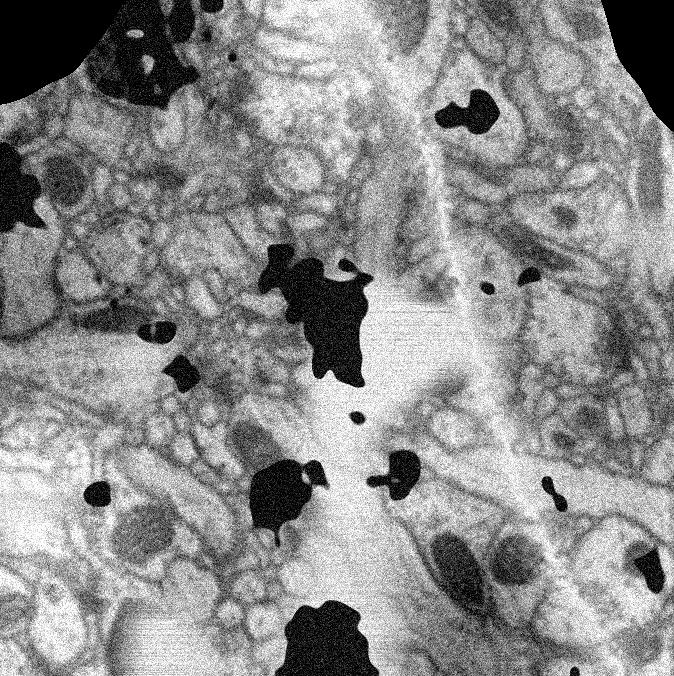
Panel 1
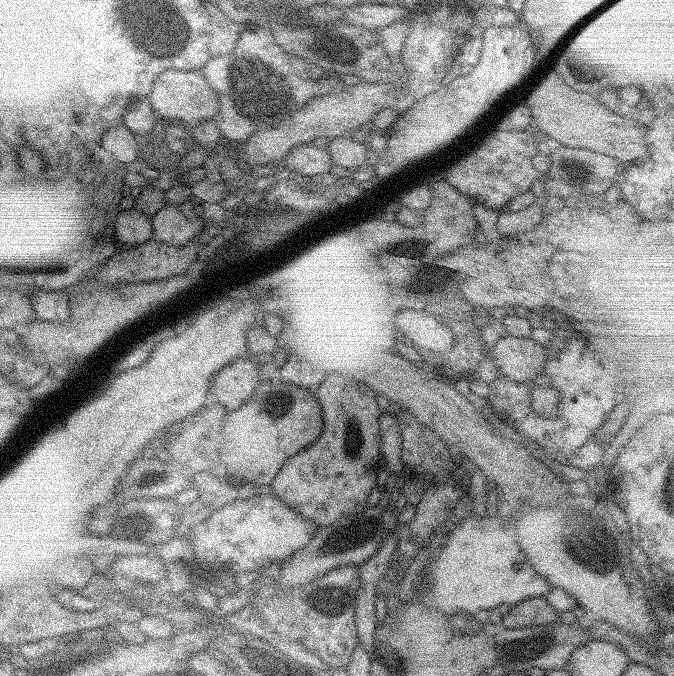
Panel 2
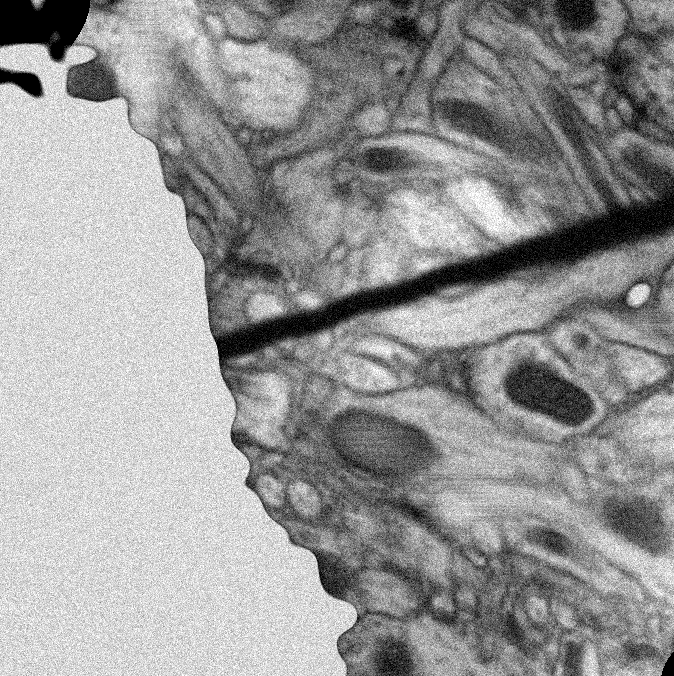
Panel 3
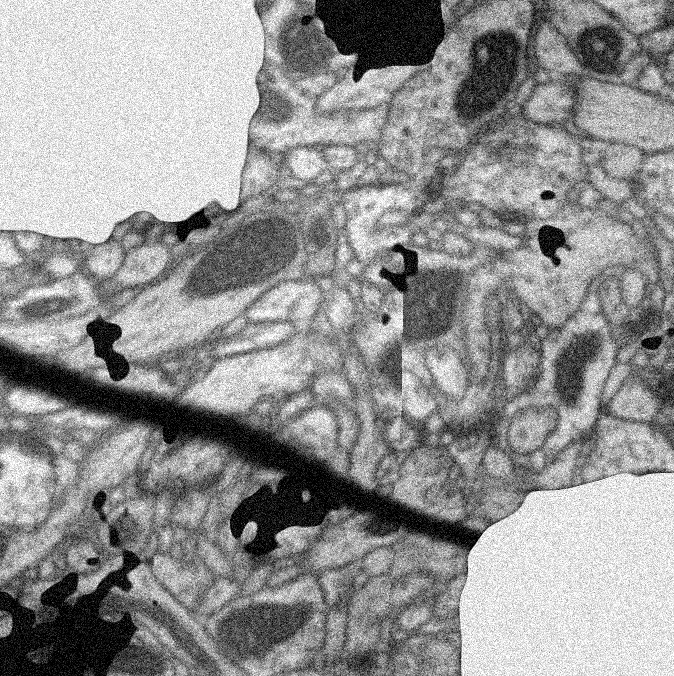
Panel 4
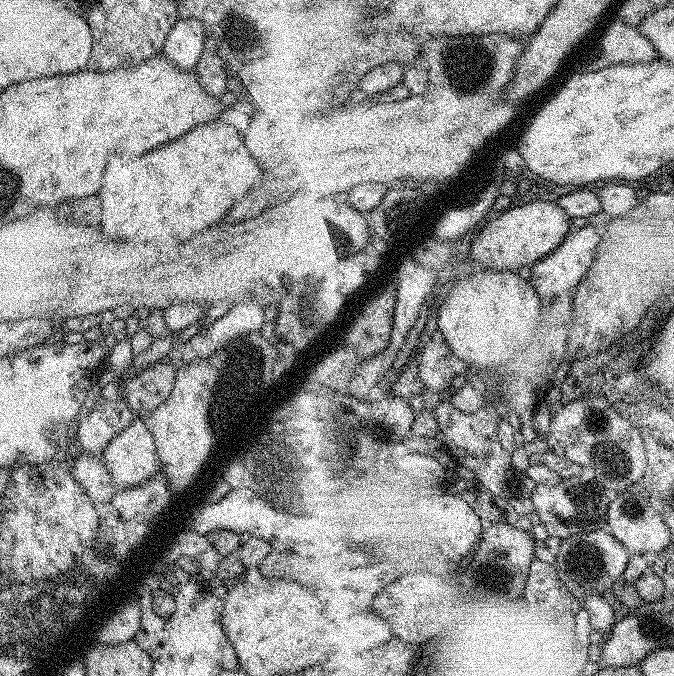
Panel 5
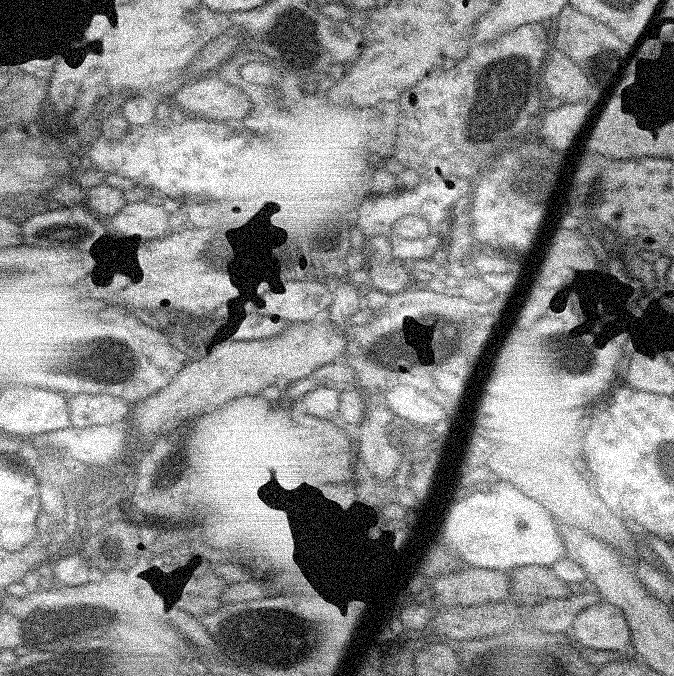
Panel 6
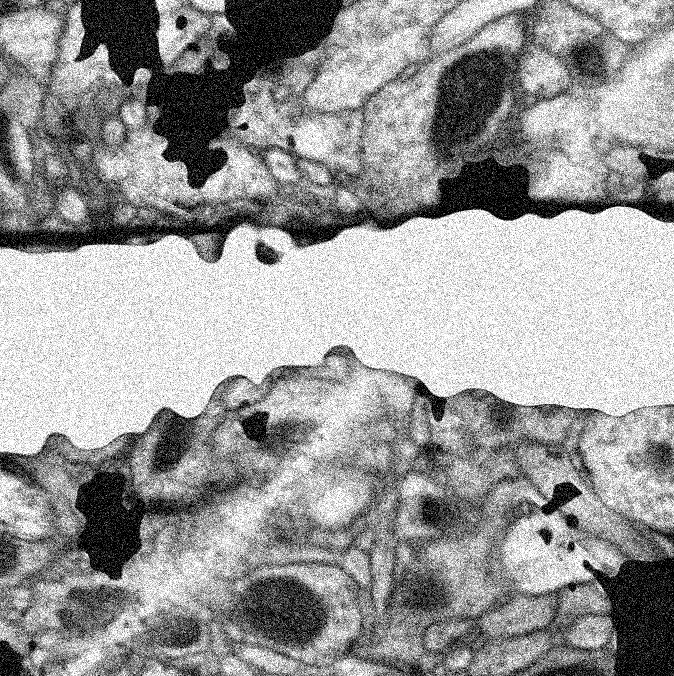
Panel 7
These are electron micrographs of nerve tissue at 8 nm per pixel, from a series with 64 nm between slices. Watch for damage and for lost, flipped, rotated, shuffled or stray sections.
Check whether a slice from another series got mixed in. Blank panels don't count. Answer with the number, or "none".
5

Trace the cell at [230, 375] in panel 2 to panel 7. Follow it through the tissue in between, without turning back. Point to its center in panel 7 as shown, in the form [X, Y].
[247, 392]

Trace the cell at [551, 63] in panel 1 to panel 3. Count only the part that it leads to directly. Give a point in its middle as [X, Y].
[314, 22]

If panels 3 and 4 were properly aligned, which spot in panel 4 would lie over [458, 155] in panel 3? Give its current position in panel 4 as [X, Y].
[302, 565]

